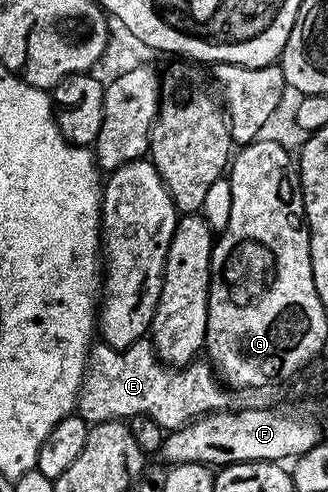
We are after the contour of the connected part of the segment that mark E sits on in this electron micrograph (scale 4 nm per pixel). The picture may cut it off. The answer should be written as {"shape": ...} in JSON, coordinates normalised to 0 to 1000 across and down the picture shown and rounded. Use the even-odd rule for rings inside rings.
{"shape":[[[448,687],[375,709],[338,705],[314,693],[284,695],[268,715],[268,746],[232,809],[229,841],[247,843],[274,864],[393,856],[412,843],[457,843],[482,866],[515,880],[649,835],[820,825],[814,793],[790,787],[698,791],[643,736],[610,736],[588,734],[567,746],[494,738],[485,717]]]}

